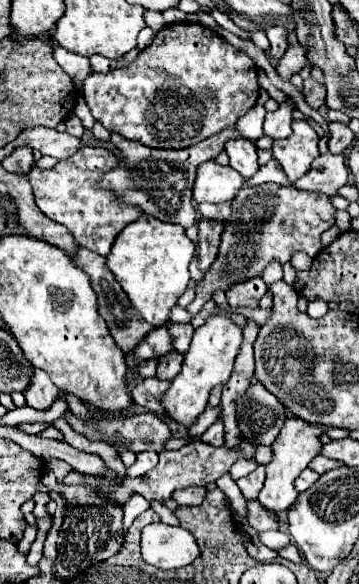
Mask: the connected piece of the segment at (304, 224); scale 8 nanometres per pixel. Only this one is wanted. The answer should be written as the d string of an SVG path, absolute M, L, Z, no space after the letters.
M273 183L261 187L243 185L233 199L233 213L225 225L219 255L211 265L211 271L207 271L197 285L197 297L189 303L187 311L195 317L217 289L227 291L231 283L261 275L273 259L285 265L295 251L315 257L321 251L321 235L331 225L335 225L335 207L323 193L299 191L295 187L279 187Z

